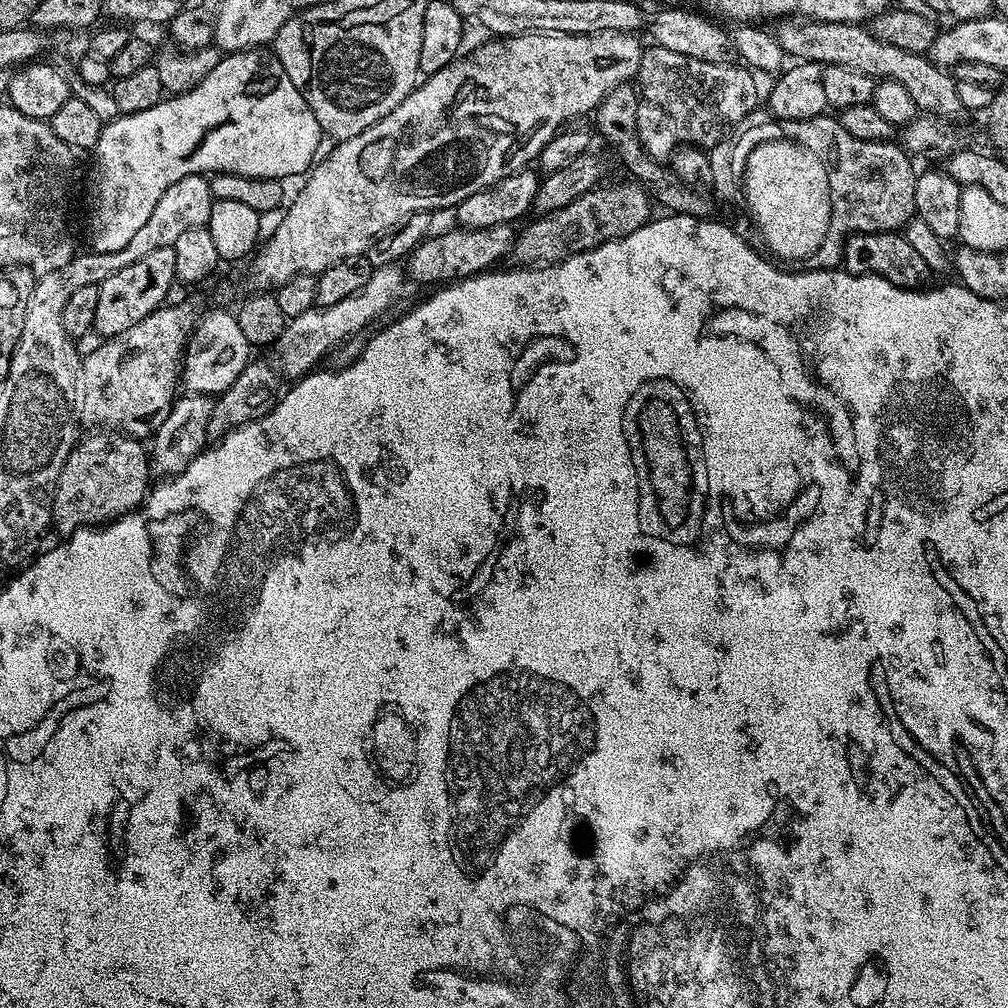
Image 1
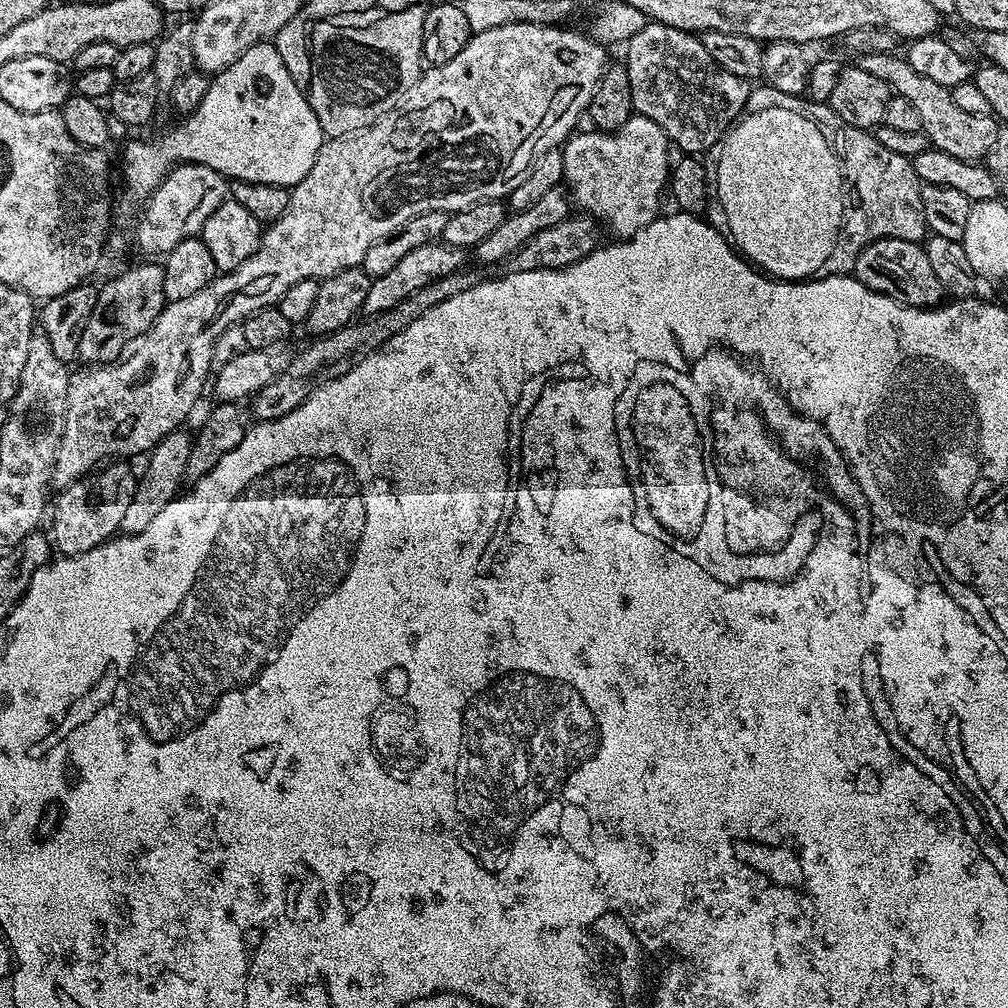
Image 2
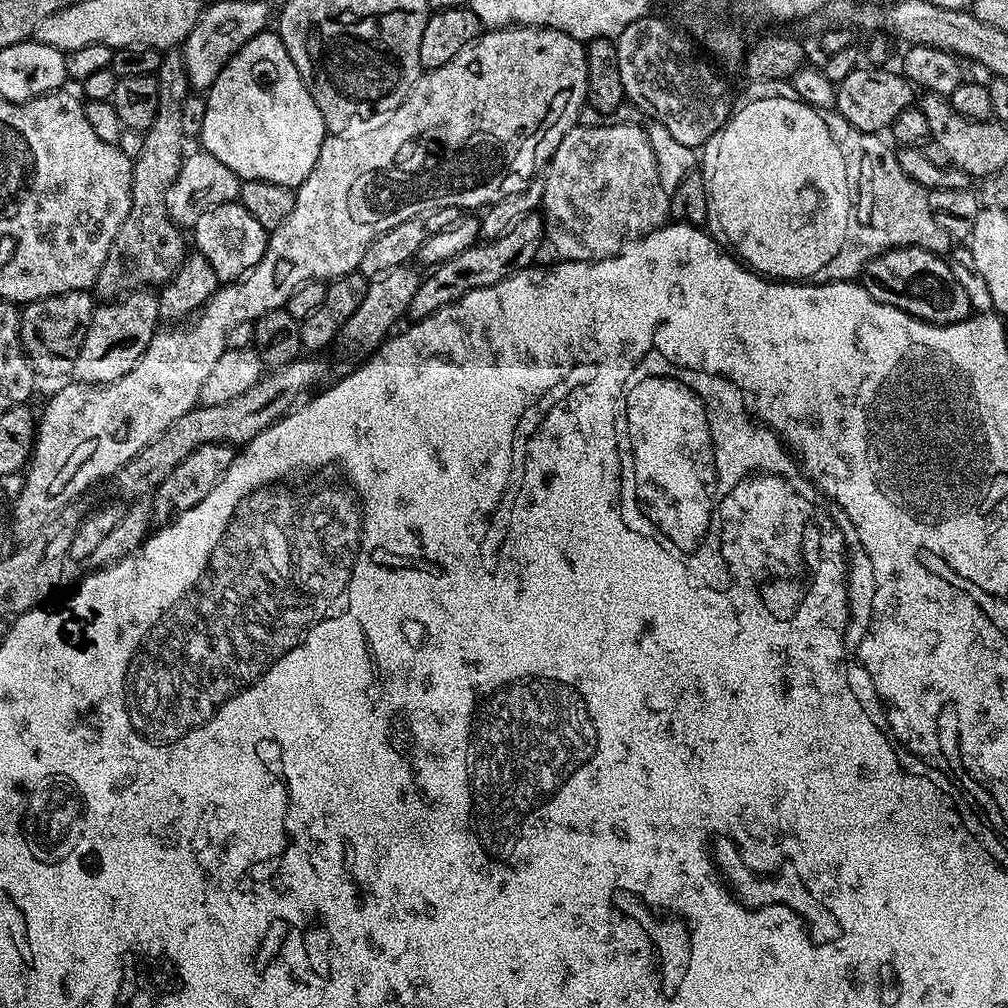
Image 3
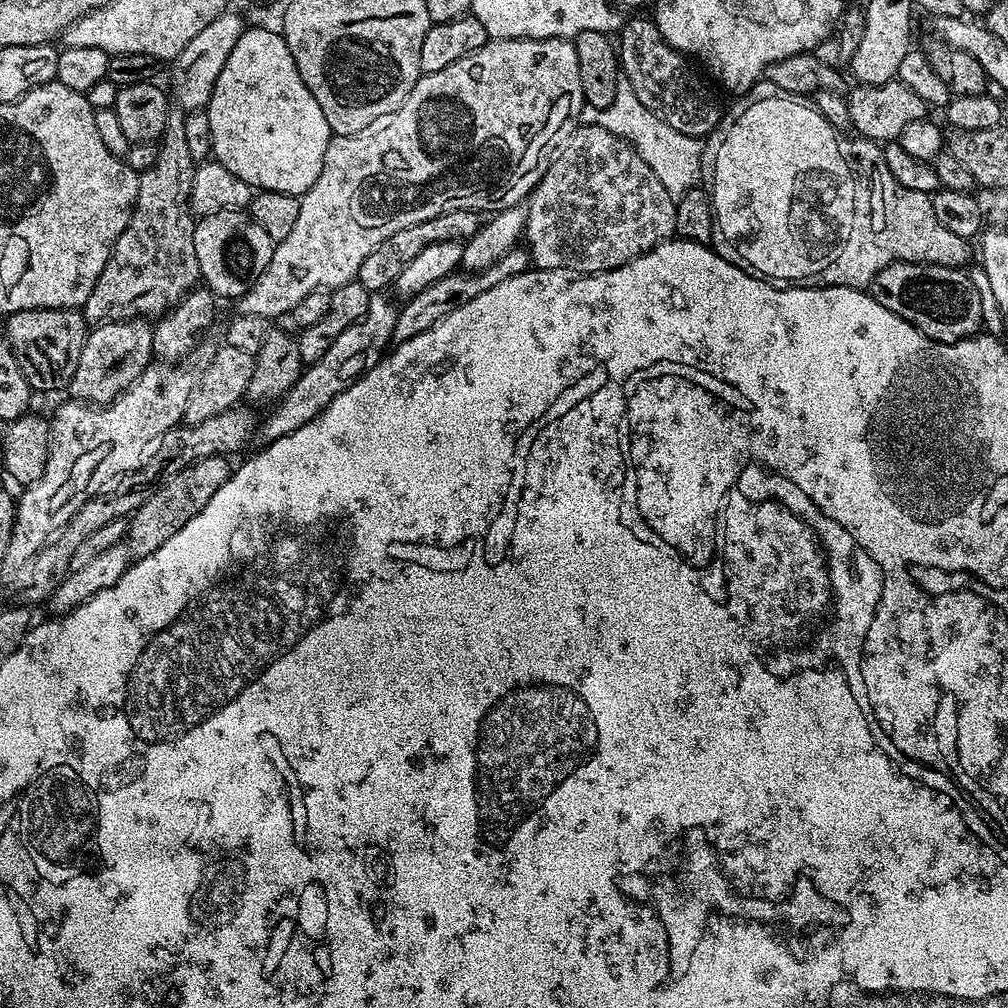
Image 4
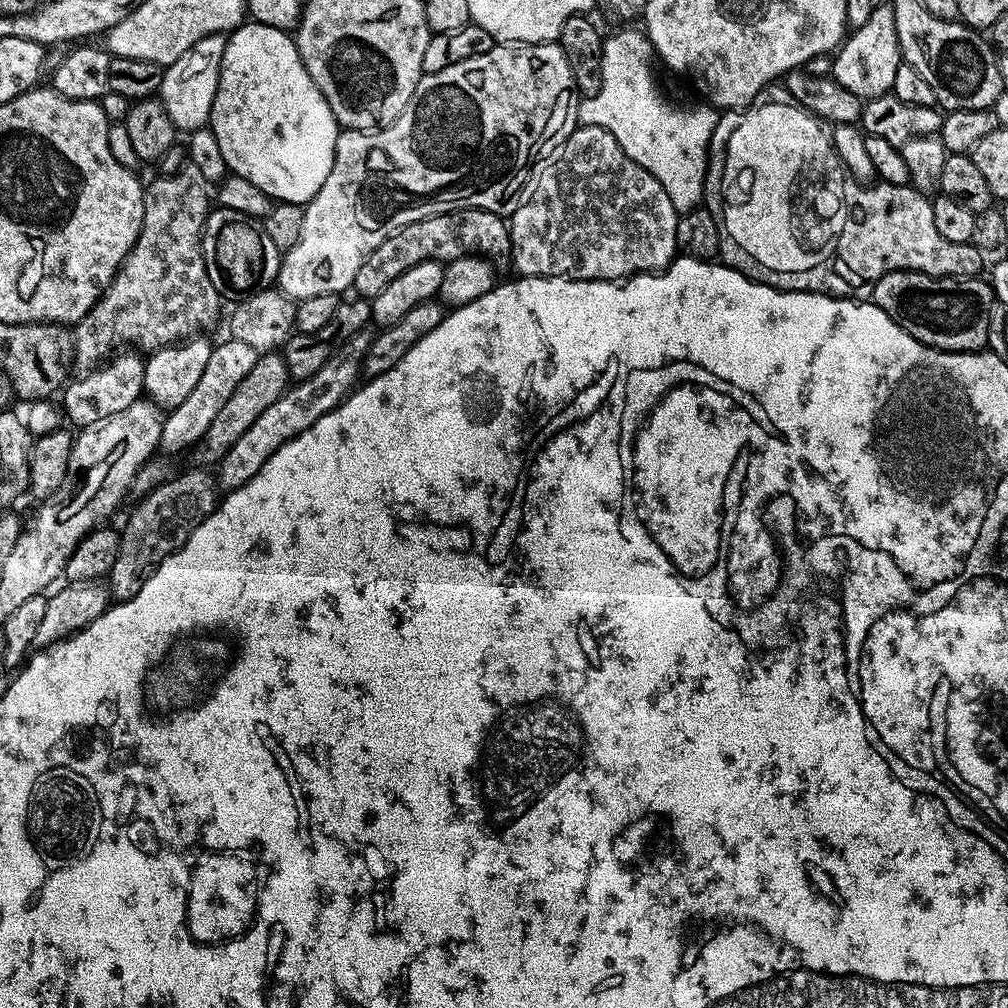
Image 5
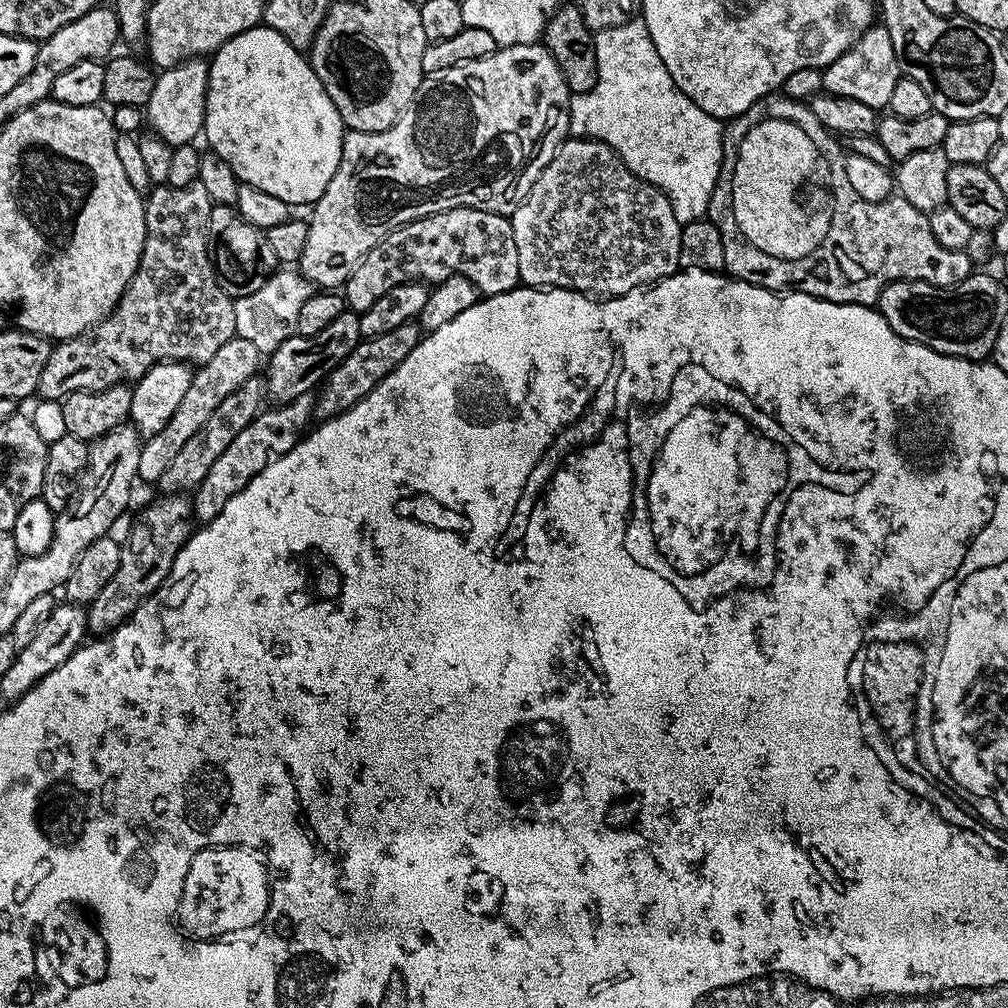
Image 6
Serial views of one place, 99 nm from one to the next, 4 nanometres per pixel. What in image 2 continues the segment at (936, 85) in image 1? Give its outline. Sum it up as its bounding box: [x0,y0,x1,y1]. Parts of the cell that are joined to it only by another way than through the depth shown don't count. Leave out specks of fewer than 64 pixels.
[858,52,999,162]

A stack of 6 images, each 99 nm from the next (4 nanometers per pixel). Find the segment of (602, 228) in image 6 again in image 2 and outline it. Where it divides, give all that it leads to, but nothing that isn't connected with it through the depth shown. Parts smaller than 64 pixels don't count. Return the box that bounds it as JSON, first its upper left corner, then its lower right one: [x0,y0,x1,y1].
[562,114,670,238]

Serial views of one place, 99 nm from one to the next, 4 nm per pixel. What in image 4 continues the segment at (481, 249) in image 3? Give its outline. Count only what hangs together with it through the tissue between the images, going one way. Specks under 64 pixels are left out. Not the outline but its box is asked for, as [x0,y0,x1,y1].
[393,246,532,344]

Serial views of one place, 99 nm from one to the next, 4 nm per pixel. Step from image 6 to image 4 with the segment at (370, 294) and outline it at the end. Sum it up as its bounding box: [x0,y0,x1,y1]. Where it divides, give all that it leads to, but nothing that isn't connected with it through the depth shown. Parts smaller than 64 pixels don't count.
[356,211,481,294]

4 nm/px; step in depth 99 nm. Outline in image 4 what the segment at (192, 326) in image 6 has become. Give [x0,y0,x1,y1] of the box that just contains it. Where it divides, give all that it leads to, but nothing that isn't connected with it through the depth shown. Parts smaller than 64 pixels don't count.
[82,115,200,322]

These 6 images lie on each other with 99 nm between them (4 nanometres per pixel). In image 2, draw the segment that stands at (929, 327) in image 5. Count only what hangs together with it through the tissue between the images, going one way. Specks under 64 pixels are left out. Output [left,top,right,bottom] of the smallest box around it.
[854,238,946,309]

